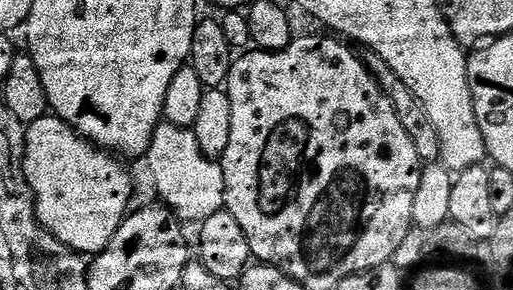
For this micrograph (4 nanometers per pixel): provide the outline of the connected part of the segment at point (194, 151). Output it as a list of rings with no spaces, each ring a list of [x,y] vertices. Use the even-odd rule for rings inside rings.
[[[164,121],[155,127],[150,145],[134,160],[134,163],[132,174],[136,178],[148,176],[161,197],[159,199],[178,220],[186,217],[185,208],[191,206],[193,199],[199,195],[201,177],[211,174],[215,165],[212,158],[203,156],[192,128],[183,129]]]

